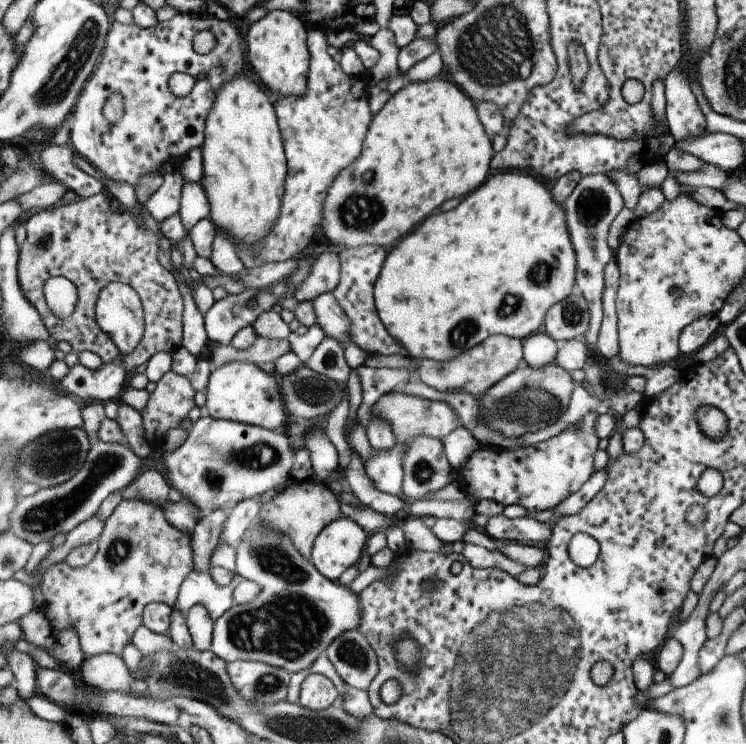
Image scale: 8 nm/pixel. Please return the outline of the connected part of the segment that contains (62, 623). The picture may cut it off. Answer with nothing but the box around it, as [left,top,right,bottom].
[43,498,195,656]

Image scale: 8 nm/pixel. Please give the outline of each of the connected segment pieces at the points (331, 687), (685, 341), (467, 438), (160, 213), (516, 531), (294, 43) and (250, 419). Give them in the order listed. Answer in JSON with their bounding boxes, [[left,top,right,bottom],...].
[[301,674,341,712],[679,316,721,356],[441,426,481,468],[145,164,185,224],[481,516,551,542],[247,10,311,98],[205,362,287,430]]

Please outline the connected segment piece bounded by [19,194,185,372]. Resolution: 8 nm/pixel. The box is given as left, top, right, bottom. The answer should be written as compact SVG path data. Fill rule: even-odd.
M99 194L93 198L81 198L79 202L73 204L59 204L55 208L43 210L35 216L29 218L29 222L25 224L27 228L27 240L21 246L21 260L19 260L19 280L21 280L21 288L23 294L27 298L27 302L33 302L37 306L39 316L43 316L43 322L47 324L51 338L55 342L67 342L73 346L73 352L95 352L101 362L105 364L113 364L115 360L121 358L121 350L117 346L117 340L111 338L99 324L97 320L97 304L101 298L101 292L105 290L105 286L113 284L113 282L125 282L131 284L143 298L145 304L145 314L147 314L147 330L145 330L145 338L141 342L141 346L133 352L133 362L127 368L129 372L137 372L137 368L141 364L149 364L149 360L161 352L177 352L181 350L183 342L185 342L185 296L181 292L181 280L177 280L175 272L167 272L167 268L159 262L159 236L155 230L149 228L141 228L135 218L119 208L113 208L111 200L107 194ZM53 278L69 278L77 290L79 290L79 304L77 310L73 312L71 318L63 320L59 318L45 296L45 286L49 280Z

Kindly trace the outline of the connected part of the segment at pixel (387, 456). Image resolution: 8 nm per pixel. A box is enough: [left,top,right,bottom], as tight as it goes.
[365,442,407,496]

